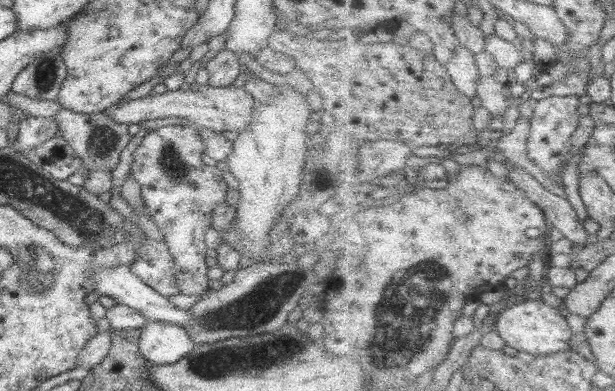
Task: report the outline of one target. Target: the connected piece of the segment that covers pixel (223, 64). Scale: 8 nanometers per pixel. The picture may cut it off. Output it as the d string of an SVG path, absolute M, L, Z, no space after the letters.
M225 48L219 50L215 56L206 62L205 68L208 75L208 86L225 87L236 80L240 74L241 67L237 61L238 57Z

